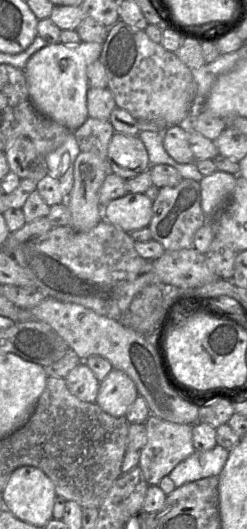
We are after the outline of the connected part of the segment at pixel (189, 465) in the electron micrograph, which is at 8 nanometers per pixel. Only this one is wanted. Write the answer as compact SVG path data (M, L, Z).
M216 445L208 451L195 451L181 461L169 474L176 487L210 476L218 476L229 456L229 451Z

